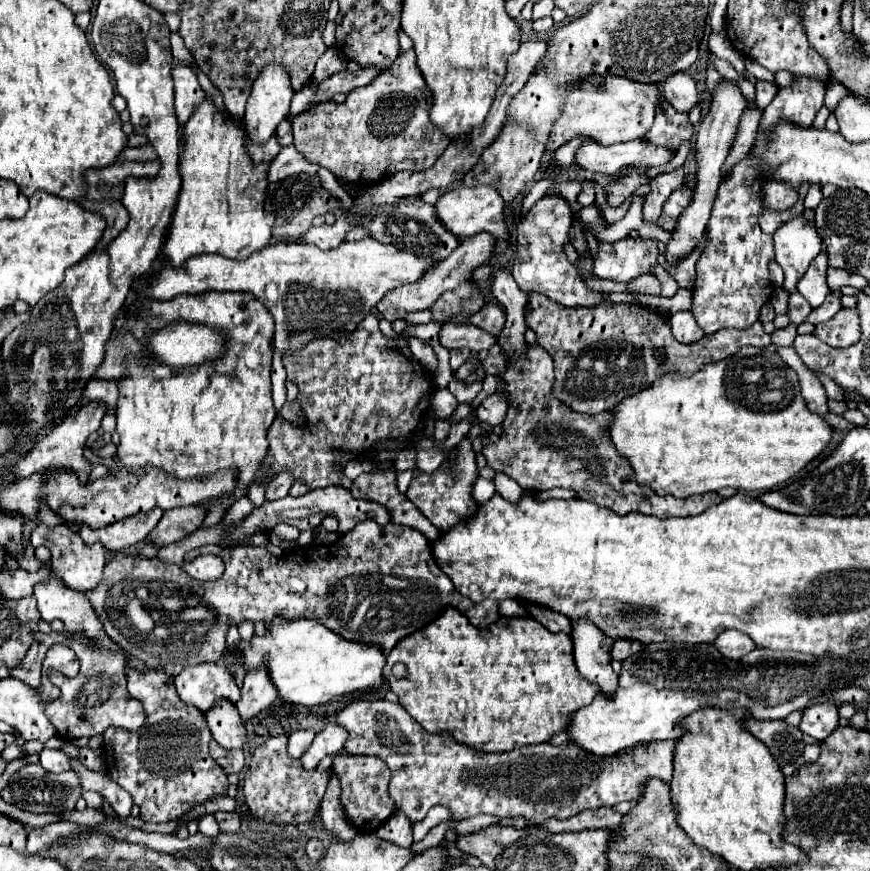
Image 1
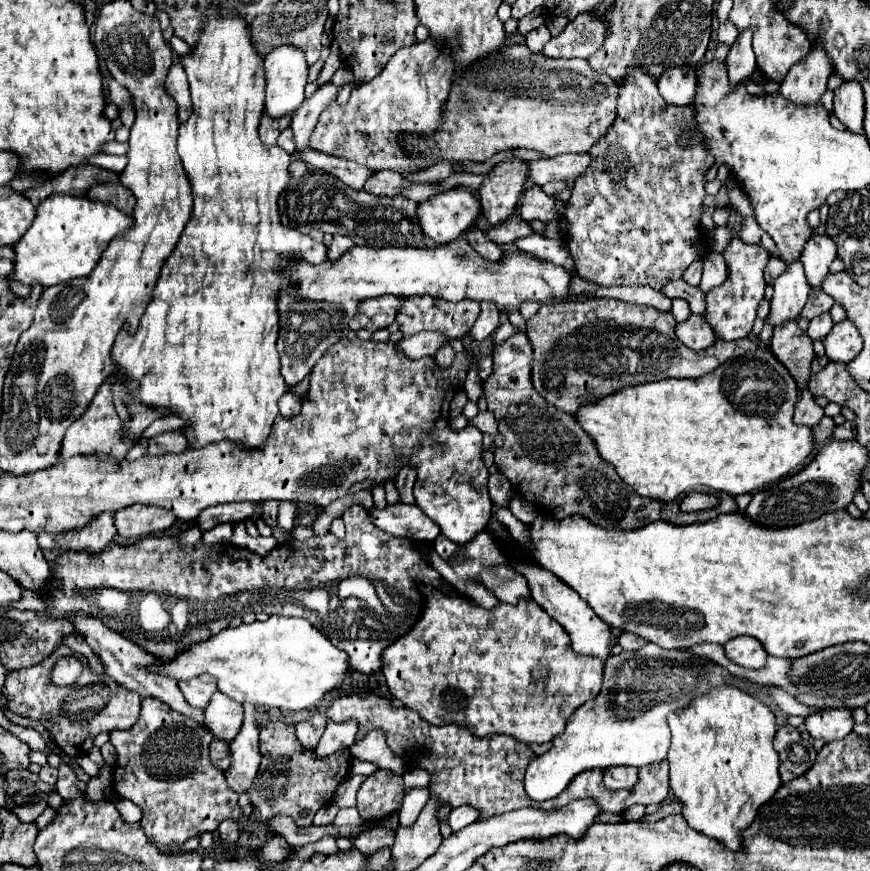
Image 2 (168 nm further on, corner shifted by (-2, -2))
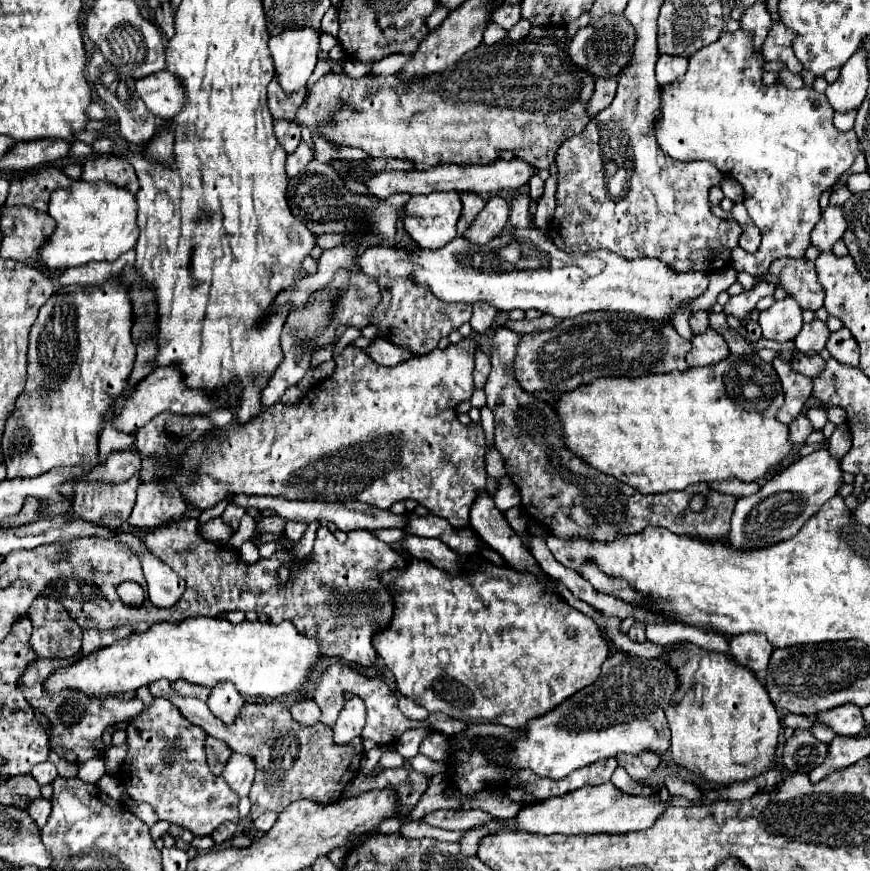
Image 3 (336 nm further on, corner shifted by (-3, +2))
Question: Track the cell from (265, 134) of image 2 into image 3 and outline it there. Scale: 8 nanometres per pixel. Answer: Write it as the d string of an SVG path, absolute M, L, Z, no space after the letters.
M277 78L271 80L269 84L269 110L271 110L271 116L273 118L283 118L283 120L295 120L295 114L301 106L301 102L305 100L307 96L307 88L301 88L293 94L285 94L281 92L281 84Z

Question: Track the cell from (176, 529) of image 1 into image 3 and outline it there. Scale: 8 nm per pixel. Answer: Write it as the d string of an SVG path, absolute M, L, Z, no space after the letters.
M233 496L233 502L243 506L243 508L257 508L257 510L273 510L277 512L281 518L285 520L299 520L299 522L333 522L339 530L377 530L377 528L399 528L405 530L407 526L407 516L405 514L393 514L391 510L381 510L381 508L373 508L371 504L361 504L361 502L317 502L317 500L297 500L297 502L289 502L289 500L281 500L281 496Z

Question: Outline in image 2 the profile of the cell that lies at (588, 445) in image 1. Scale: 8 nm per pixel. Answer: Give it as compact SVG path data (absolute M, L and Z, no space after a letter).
M518 332L512 338L508 338L508 342L500 344L494 350L492 358L494 358L494 372L482 382L482 388L486 392L488 410L494 412L494 416L498 420L498 428L504 434L502 448L498 448L494 452L494 464L496 464L498 472L502 472L508 480L512 480L514 488L520 494L524 494L524 498L530 500L532 504L544 506L556 518L578 512L578 514L588 516L592 522L596 522L604 528L624 528L624 530L640 528L640 526L656 522L656 520L666 520L666 522L674 522L674 524L708 522L708 520L714 520L716 516L720 516L724 512L736 512L738 510L738 506L734 502L734 496L728 496L728 494L722 494L722 492L710 492L720 502L716 508L698 510L698 512L682 512L680 510L680 500L676 500L672 504L664 504L660 500L648 500L648 498L636 494L628 484L624 484L620 480L620 476L616 474L612 464L608 464L606 460L602 460L602 456L598 456L598 448L596 448L592 436L588 436L588 432L578 424L578 420L572 414L566 414L566 412L558 410L556 406L548 404L534 390L534 386L532 386L534 350L532 350L530 340L528 340L526 334Z

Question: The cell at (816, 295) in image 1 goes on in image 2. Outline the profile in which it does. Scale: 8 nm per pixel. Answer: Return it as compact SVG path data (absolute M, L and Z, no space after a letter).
M812 236L804 246L804 270L812 290L822 290L822 280L828 276L828 266L836 258L836 244L824 236Z

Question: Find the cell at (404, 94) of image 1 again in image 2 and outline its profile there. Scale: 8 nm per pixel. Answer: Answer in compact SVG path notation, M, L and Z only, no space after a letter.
M432 38L402 48L388 60L384 70L370 82L352 90L346 106L330 104L310 134L310 148L330 156L358 162L374 172L422 172L420 158L402 144L400 136L426 138L444 124L444 104L452 88L452 58L436 48Z

